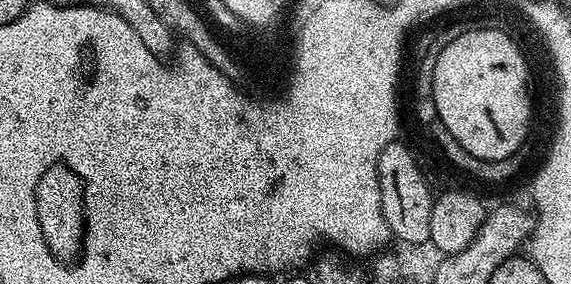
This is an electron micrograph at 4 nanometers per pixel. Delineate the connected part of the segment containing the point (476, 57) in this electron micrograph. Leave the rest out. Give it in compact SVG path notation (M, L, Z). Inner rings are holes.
M503 27L499 32L479 32L476 34L473 30L460 34L450 42L450 46L446 46L442 50L442 54L438 56L438 62L435 63L432 96L434 106L437 107L436 119L439 124L446 126L446 130L450 130L450 134L454 134L454 138L458 138L458 146L462 146L462 150L466 150L475 156L509 156L512 148L520 145L520 136L524 136L524 124L528 124L528 96L524 96L524 71L527 64L520 64L521 50L516 52L518 48L512 48L512 40L504 40L504 36L500 36Z

